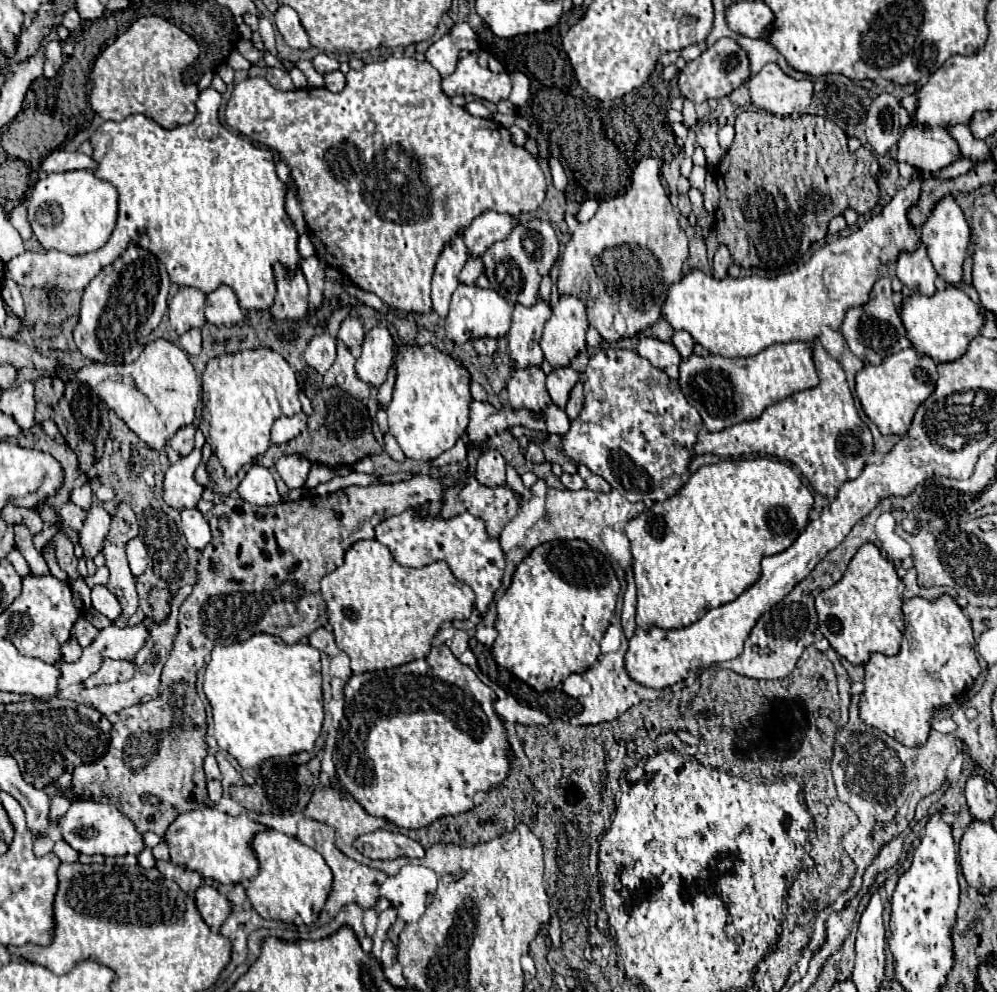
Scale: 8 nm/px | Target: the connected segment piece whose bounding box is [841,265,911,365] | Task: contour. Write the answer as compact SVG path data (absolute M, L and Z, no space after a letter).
M883 265L883 277L879 279L879 285L875 285L875 289L871 293L871 305L863 305L863 309L859 309L859 307L849 309L845 315L845 321L841 325L841 333L843 333L849 349L865 363L879 365L887 355L893 355L901 349L911 347L911 341L907 339L905 327L893 305L891 295L893 295L891 273L889 273L889 267Z

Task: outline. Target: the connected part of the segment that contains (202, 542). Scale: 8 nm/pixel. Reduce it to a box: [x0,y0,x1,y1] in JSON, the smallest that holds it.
[181,509,211,551]

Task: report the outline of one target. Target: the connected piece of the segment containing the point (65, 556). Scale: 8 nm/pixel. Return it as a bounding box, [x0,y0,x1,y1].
[51,527,77,581]

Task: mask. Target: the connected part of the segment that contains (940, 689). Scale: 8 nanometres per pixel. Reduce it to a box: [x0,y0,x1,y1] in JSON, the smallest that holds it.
[859,595,981,747]

